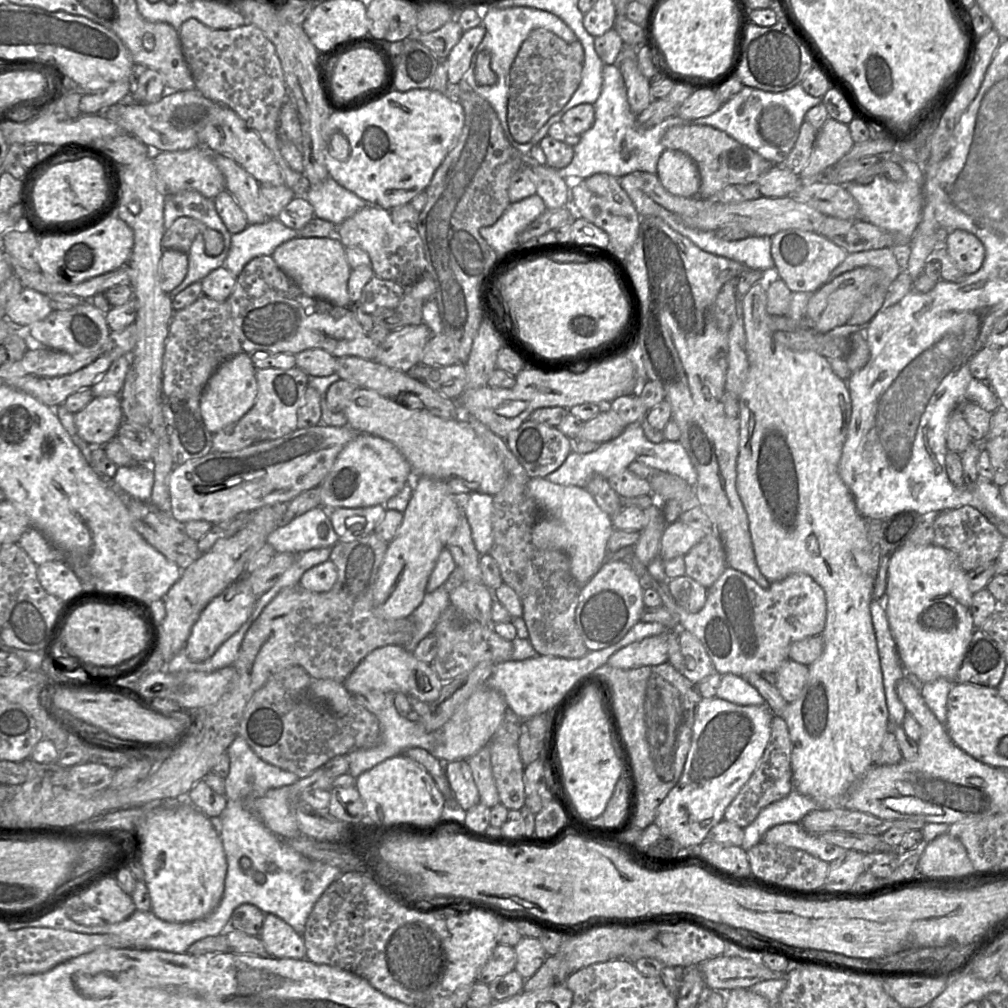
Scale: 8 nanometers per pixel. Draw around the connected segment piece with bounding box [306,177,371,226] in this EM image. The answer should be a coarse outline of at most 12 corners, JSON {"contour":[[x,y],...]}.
{"contour":[[331,177],[306,199],[315,217],[341,225],[371,205]]}

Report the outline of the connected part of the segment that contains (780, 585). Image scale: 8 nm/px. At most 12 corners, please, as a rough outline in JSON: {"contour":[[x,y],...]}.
{"contour":[[626,562],[720,675],[775,673],[819,635],[826,595],[809,575],[768,588],[727,567],[704,607],[677,604]]}

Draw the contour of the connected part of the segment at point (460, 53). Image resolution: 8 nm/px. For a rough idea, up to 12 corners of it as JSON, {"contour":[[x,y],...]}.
{"contour":[[483,25],[463,32],[446,58],[449,86],[460,84],[485,36]]}

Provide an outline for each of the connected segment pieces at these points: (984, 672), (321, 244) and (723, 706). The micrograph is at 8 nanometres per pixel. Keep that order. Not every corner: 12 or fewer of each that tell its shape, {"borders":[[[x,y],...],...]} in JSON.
{"borders":[[[975,627],[955,682],[997,687],[1006,666]],[[335,237],[291,239],[272,259],[312,298],[352,304]],[[702,698],[663,837],[701,845],[755,771],[768,706]]]}

